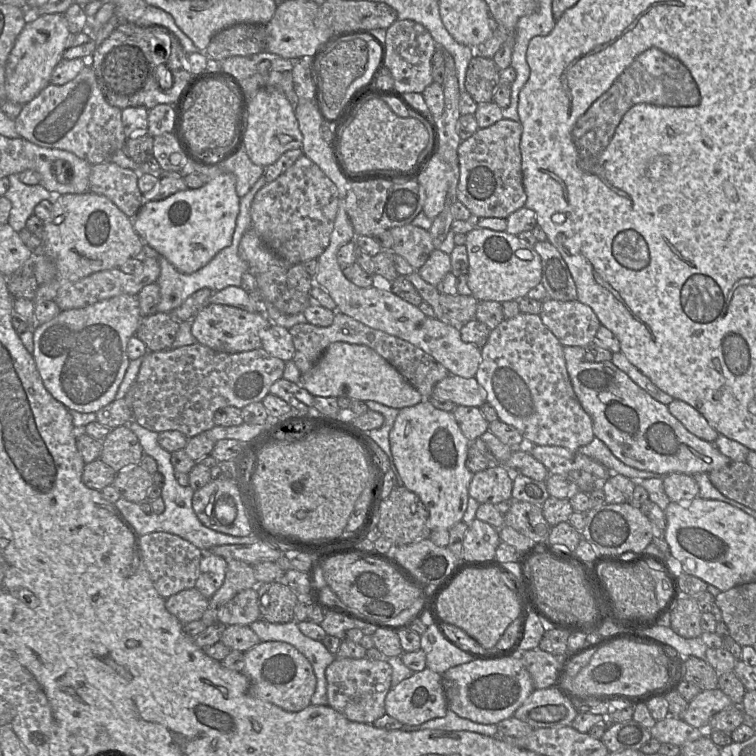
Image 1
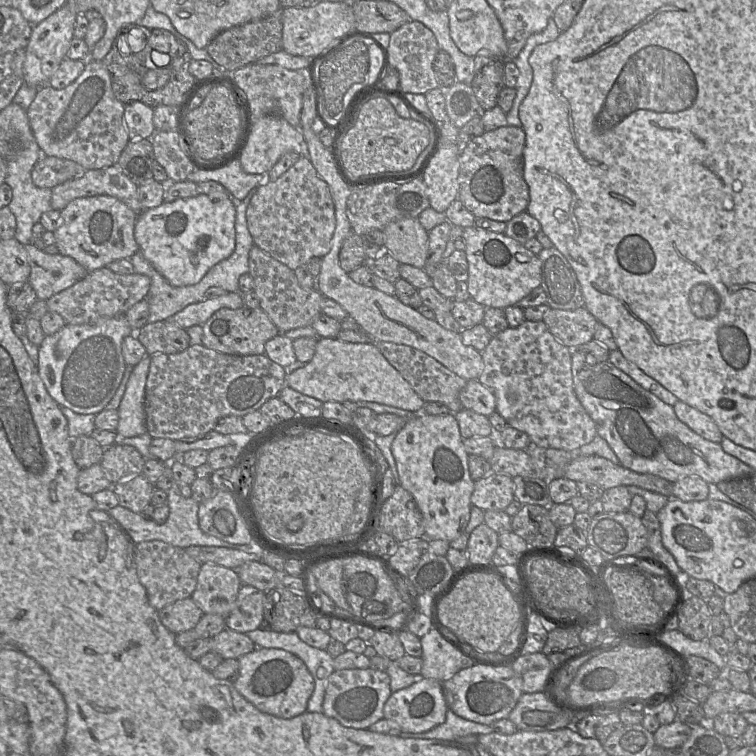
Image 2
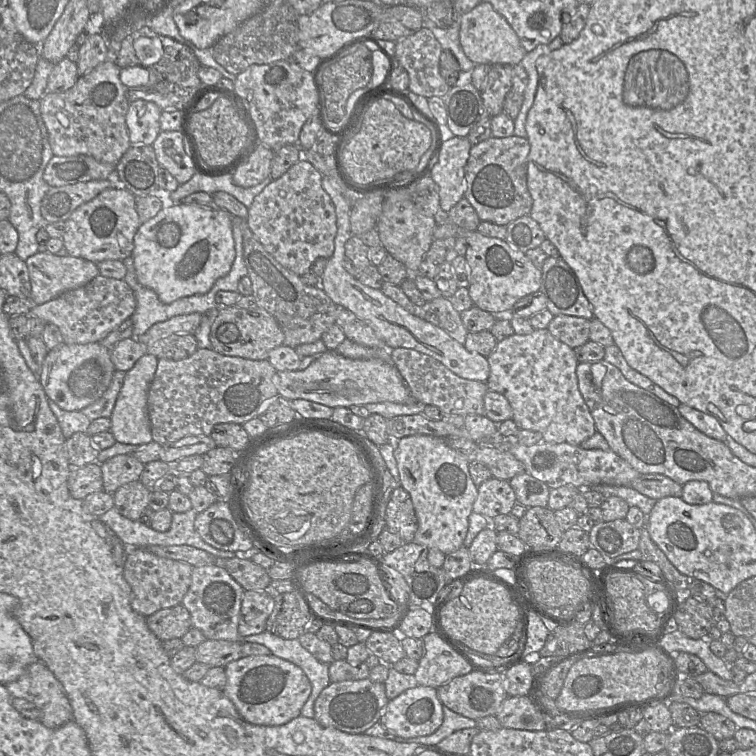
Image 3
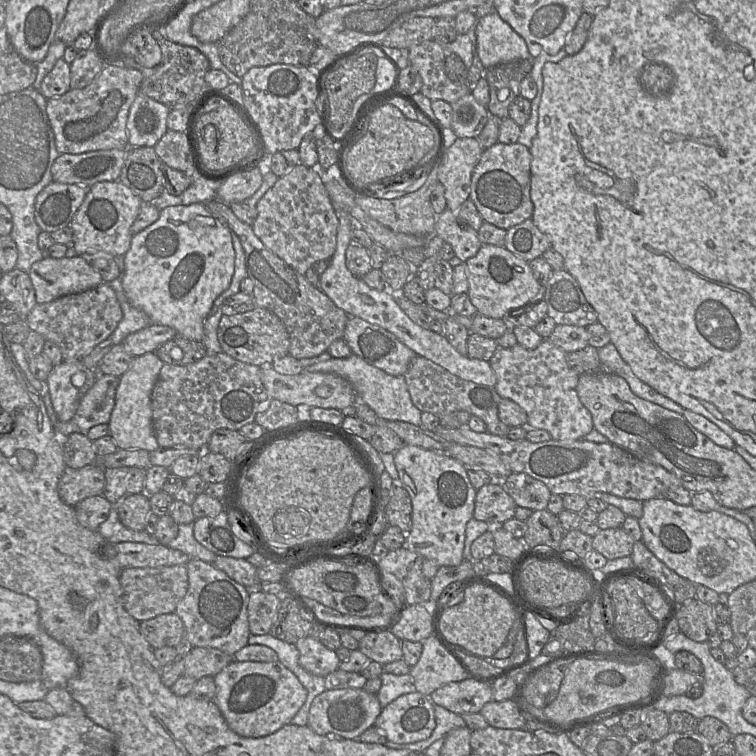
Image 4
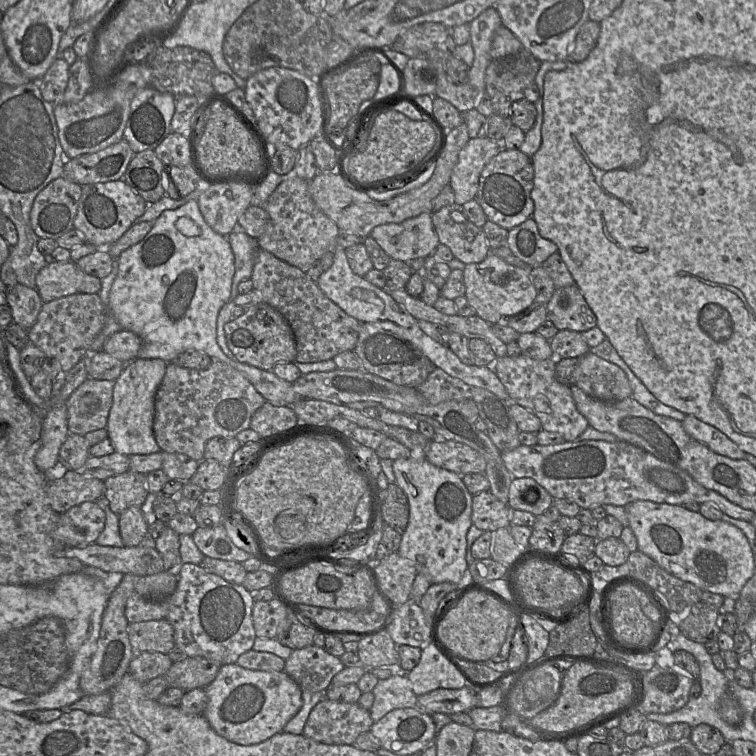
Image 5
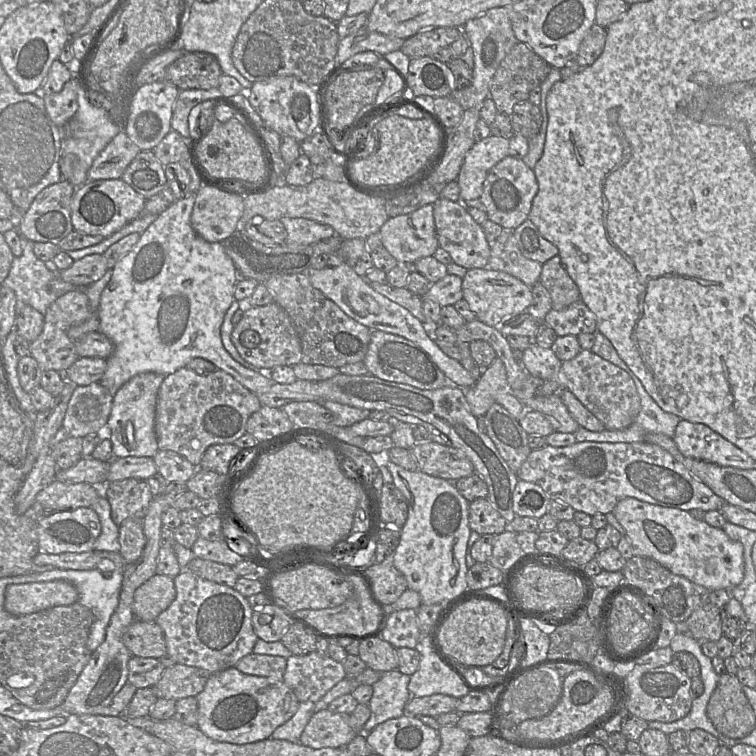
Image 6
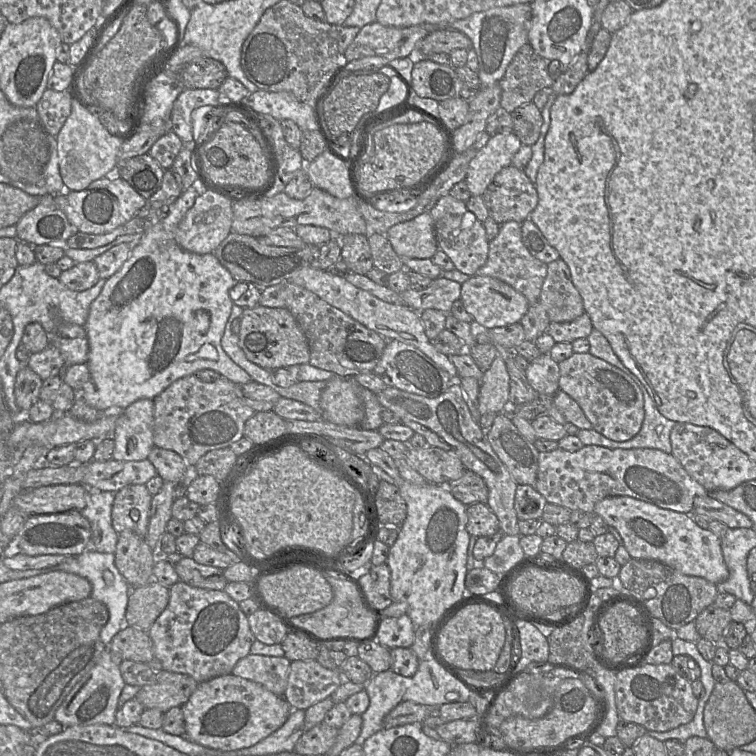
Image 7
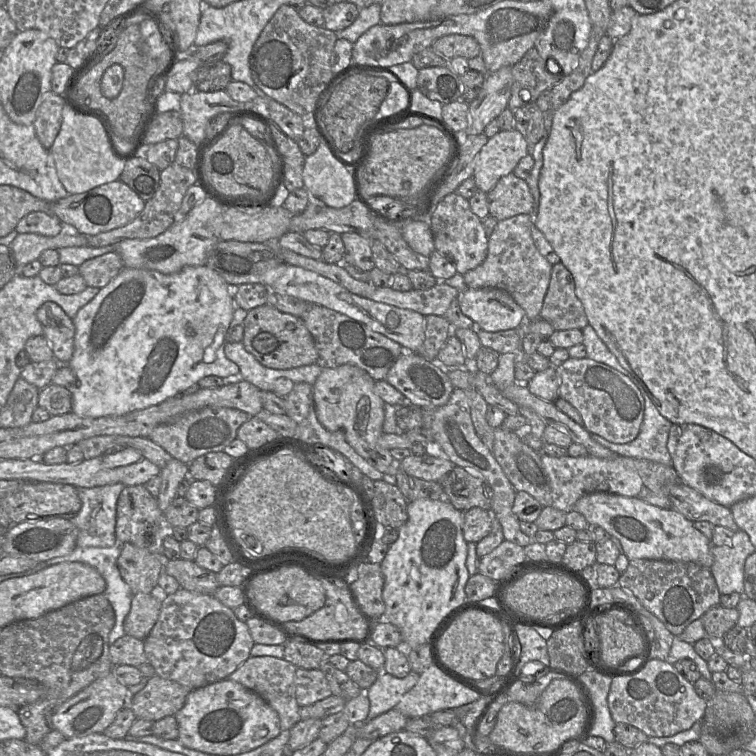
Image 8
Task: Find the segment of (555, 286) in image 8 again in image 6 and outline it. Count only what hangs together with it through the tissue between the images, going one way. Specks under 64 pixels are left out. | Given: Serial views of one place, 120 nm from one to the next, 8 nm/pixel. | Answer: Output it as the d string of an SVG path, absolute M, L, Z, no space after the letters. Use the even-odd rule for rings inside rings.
M559 255L542 264L539 281L549 292L555 310L562 310L581 300L578 286L568 274Z

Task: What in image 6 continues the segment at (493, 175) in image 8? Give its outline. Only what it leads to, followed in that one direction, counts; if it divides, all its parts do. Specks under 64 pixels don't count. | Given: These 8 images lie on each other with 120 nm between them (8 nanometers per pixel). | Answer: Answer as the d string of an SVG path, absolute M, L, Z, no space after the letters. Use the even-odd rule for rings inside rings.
M488 136L472 146L457 177L460 199L453 202L466 203L480 198L488 172L508 156L509 144L509 137Z

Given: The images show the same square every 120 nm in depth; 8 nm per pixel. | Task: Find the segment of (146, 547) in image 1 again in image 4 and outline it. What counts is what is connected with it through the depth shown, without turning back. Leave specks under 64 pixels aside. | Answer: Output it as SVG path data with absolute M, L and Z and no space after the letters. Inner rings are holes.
M186 565L125 568L121 571L120 582L123 590L123 604L126 611L142 622L161 614L175 612L178 603L187 593L188 570Z

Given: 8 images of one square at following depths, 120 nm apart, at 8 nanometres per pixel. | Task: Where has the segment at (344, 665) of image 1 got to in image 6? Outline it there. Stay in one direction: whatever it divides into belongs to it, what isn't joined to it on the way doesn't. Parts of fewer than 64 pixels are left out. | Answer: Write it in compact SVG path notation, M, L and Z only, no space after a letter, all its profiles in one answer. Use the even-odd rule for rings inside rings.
M328 708L315 711L305 726L299 743L314 748L343 748L357 732L349 725L349 715Z

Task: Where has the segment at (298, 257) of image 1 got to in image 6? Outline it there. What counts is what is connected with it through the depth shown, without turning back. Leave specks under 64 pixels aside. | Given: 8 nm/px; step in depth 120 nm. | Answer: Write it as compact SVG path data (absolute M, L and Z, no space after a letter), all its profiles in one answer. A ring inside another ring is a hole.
M285 217L280 221L287 231L287 246L308 246L335 234L331 226L305 218Z

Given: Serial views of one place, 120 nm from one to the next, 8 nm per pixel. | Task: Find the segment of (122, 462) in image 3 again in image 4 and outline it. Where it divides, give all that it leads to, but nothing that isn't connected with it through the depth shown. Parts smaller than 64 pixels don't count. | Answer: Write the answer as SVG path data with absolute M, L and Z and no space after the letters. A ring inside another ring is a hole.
M119 467L105 469L103 495L113 505L124 497L145 492L145 468Z

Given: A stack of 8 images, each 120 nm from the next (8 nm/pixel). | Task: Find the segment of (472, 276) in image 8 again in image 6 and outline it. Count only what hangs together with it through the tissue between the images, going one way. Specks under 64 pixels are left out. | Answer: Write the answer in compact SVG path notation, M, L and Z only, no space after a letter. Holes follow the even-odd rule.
M503 229L491 244L490 259L485 268L508 273L531 288L539 281L542 272L541 263L521 253L511 229Z

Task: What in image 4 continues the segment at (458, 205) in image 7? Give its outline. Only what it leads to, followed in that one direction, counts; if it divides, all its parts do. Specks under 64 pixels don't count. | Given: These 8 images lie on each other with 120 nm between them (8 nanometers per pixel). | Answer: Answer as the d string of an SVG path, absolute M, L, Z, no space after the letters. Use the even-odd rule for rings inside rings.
M448 208L437 216L435 234L452 246L455 256L462 263L474 257L482 245L478 232L463 223L457 217L457 212Z

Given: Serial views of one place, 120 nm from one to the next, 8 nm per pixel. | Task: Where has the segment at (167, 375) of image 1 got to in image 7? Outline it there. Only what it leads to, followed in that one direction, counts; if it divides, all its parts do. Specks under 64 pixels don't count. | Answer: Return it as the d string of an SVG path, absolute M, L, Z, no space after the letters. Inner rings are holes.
M195 375L177 379L154 399L153 441L159 448L179 454L189 465L194 467L207 452L229 447L244 436L246 421L256 412L240 398L240 386L220 377L214 382L203 382Z

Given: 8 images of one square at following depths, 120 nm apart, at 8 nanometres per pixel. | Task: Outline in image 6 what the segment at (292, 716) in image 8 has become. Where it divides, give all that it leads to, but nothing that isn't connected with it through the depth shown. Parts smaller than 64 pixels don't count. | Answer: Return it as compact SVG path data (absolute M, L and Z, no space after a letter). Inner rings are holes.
M252 652L240 659L234 667L245 674L283 680L286 660L280 655L255 654Z

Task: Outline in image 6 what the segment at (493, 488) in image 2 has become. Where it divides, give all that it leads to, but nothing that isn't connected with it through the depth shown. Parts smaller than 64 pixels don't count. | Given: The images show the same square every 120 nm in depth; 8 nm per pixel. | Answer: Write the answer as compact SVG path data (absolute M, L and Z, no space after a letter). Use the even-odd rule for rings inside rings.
M477 498L469 504L469 526L480 535L498 535L508 528L508 522L494 508L488 498Z

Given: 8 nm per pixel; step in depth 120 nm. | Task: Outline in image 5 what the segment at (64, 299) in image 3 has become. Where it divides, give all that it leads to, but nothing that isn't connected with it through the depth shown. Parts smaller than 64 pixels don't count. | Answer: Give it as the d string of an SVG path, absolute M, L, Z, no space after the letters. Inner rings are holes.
M77 293L43 303L35 324L28 330L28 336L46 357L57 359L66 373L89 353L89 346L104 323L105 306L99 294Z

